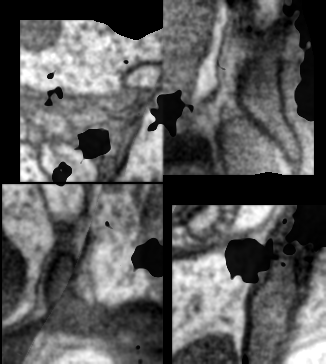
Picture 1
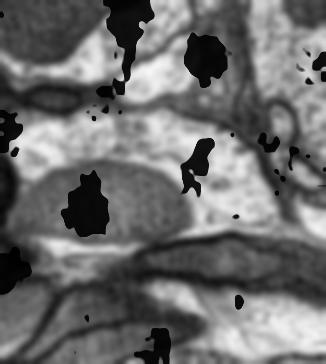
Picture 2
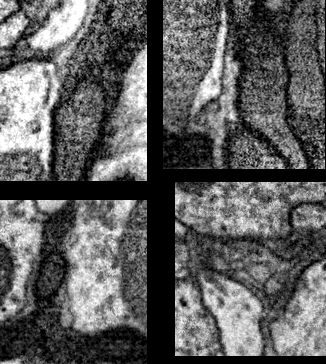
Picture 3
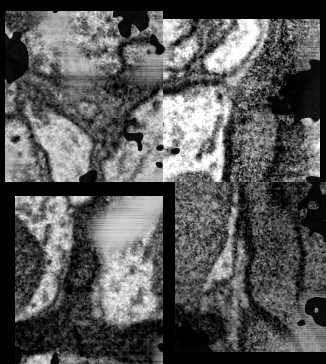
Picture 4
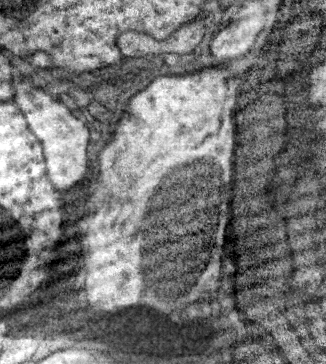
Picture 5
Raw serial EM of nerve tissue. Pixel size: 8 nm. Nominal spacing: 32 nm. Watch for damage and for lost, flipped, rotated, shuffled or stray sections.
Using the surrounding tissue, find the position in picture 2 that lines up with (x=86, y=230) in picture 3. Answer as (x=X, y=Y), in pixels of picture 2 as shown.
(x=107, y=125)

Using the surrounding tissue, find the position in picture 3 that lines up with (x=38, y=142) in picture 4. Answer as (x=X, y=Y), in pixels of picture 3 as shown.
(x=209, y=306)

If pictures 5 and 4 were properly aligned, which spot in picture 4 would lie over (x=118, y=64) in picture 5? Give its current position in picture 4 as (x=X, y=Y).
(x=122, y=74)

